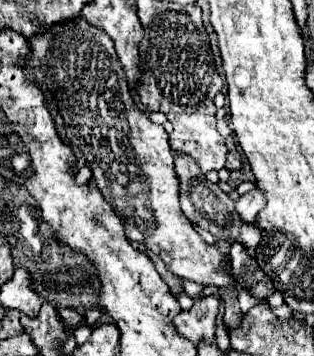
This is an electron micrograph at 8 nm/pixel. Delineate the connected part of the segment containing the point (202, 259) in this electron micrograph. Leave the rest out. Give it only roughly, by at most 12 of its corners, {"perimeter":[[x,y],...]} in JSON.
{"perimeter":[[84,18],[30,38],[70,146],[170,272],[244,314],[229,242],[182,214],[172,146]]}

